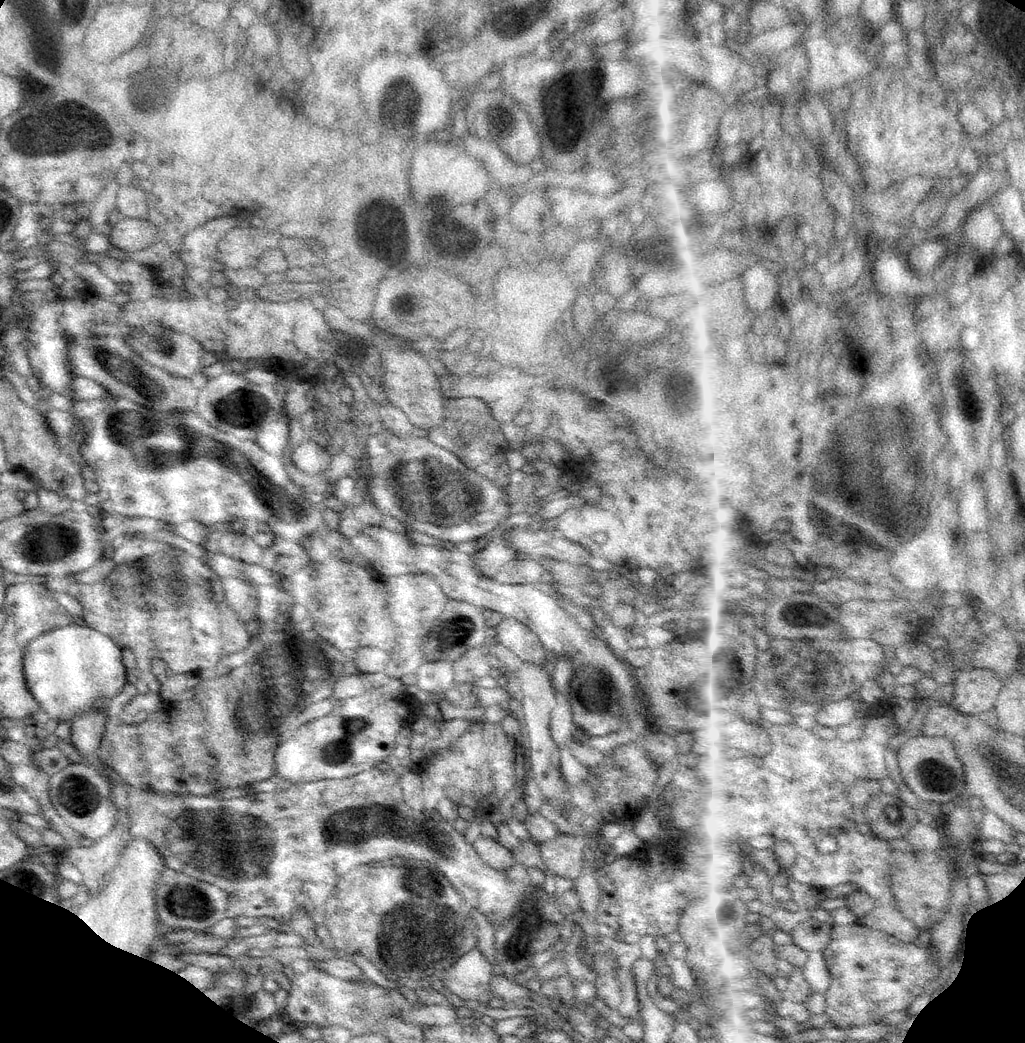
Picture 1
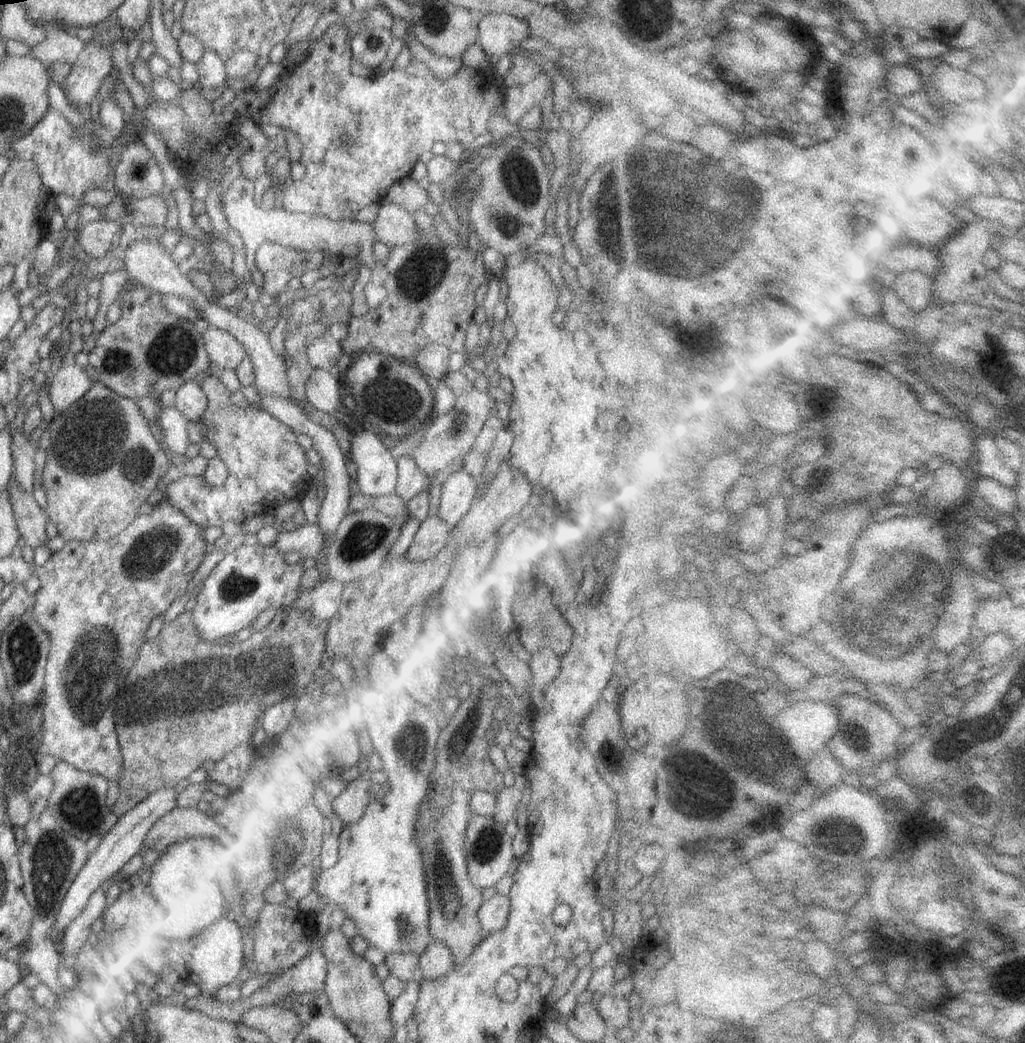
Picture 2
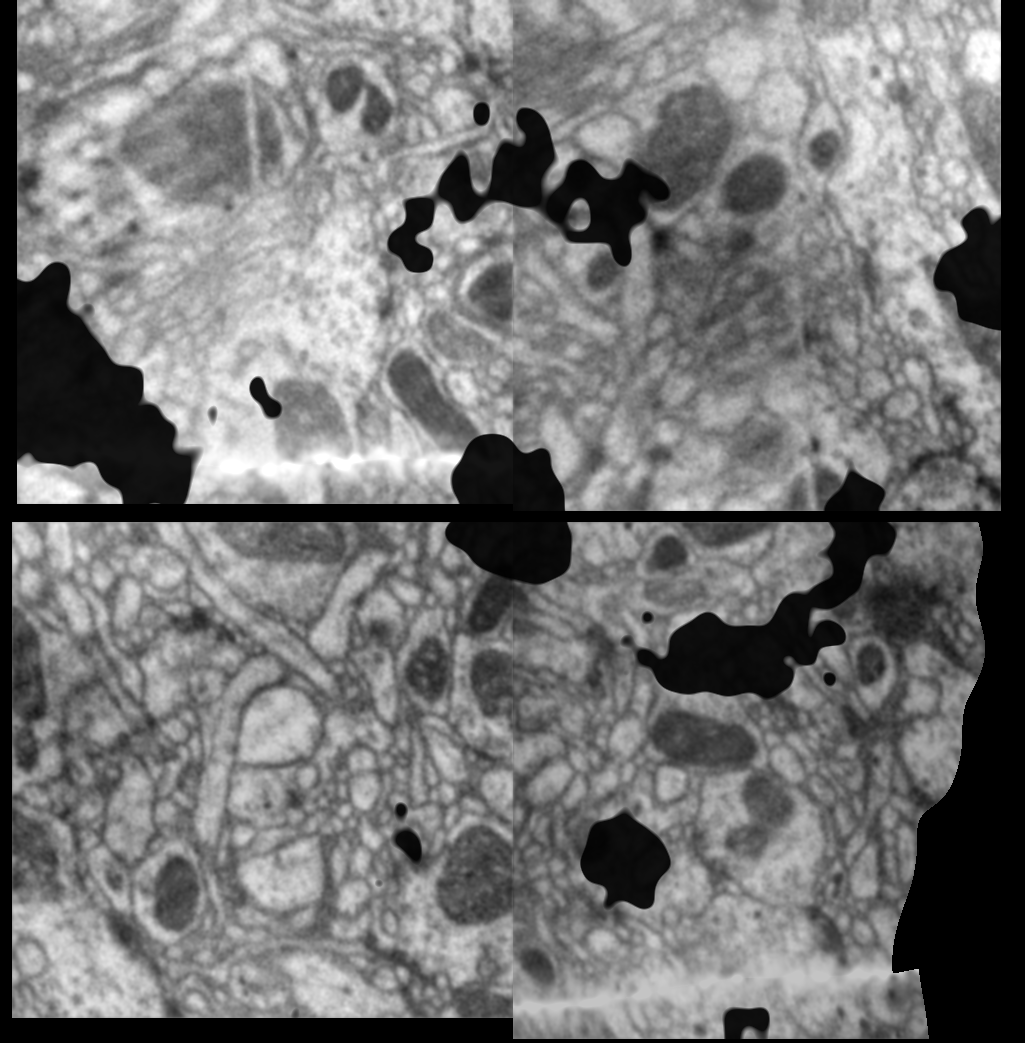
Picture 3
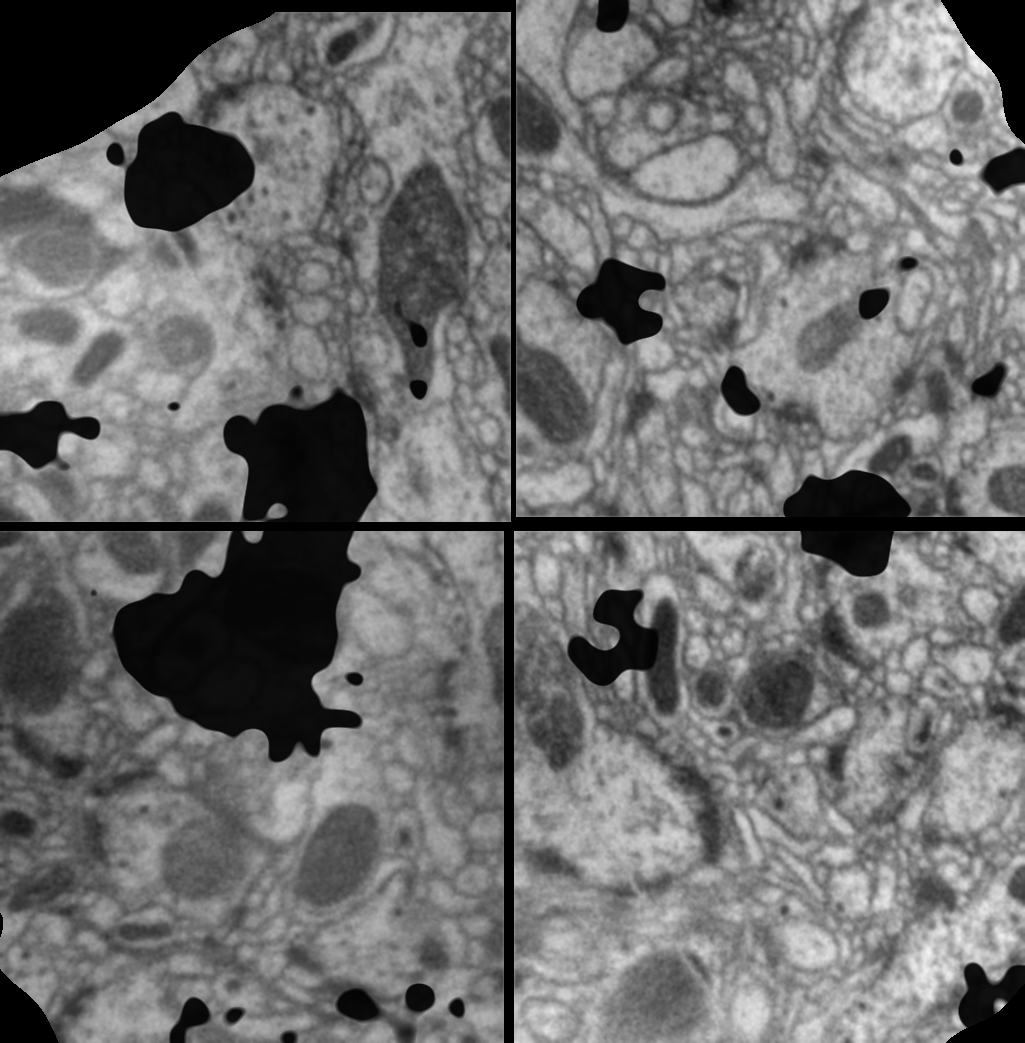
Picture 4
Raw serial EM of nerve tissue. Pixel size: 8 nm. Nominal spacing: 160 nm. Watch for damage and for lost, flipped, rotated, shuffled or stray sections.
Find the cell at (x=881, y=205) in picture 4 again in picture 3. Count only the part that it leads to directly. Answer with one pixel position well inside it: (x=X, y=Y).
(x=378, y=663)

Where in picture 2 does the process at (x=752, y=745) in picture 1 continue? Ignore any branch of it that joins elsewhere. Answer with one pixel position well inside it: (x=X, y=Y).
(x=394, y=226)

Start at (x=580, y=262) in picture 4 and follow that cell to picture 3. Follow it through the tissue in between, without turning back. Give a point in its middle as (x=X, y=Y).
(x=130, y=825)

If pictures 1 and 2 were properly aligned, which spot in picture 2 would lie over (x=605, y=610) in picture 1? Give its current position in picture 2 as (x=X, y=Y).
(x=456, y=409)

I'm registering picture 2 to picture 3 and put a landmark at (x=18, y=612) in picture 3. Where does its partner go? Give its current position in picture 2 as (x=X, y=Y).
(x=435, y=748)

